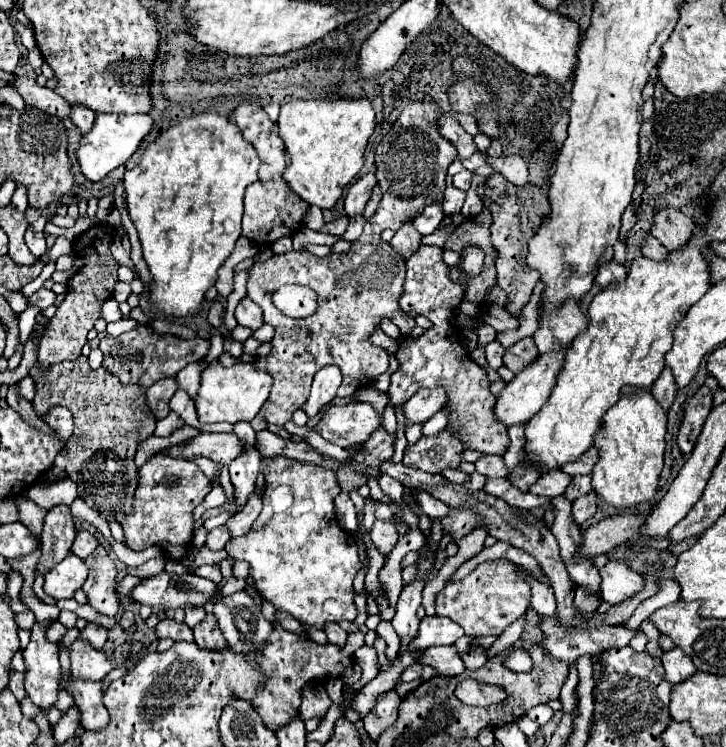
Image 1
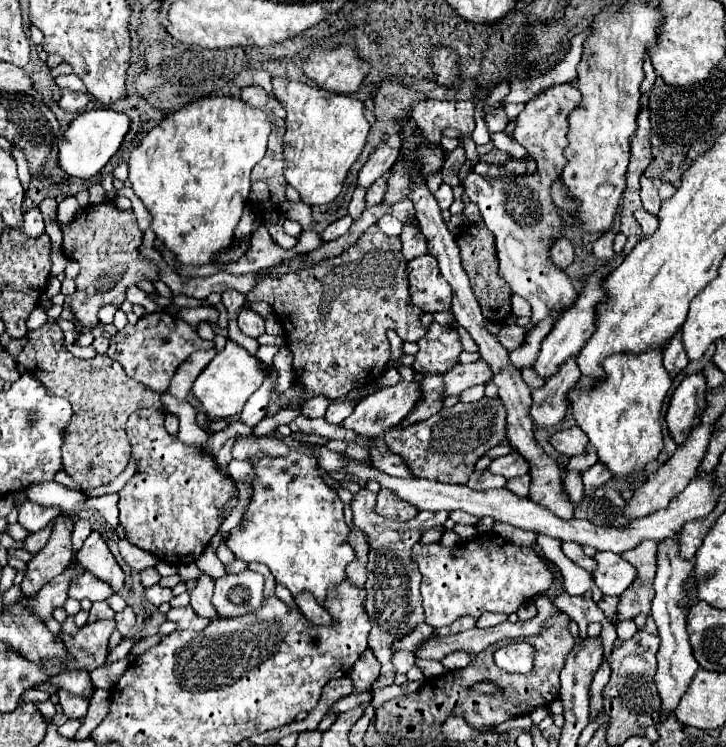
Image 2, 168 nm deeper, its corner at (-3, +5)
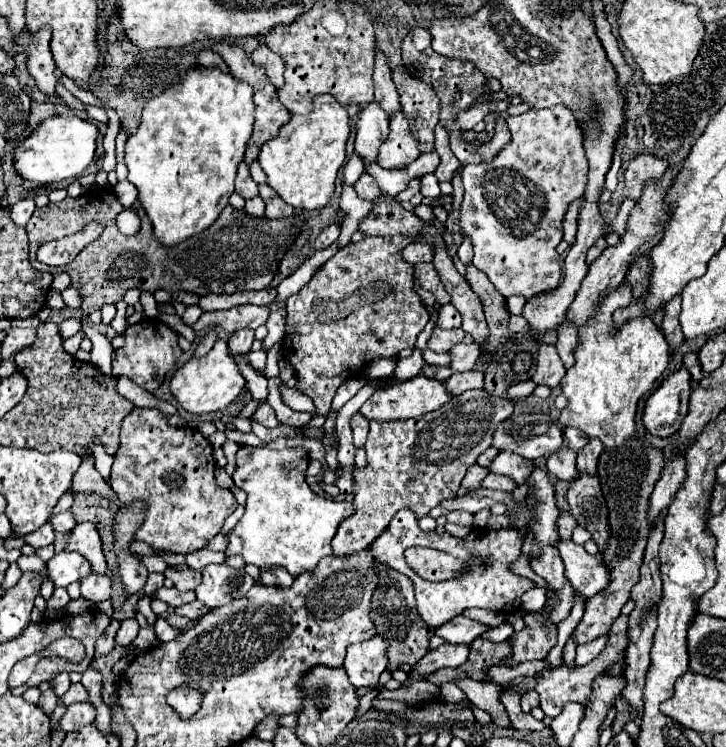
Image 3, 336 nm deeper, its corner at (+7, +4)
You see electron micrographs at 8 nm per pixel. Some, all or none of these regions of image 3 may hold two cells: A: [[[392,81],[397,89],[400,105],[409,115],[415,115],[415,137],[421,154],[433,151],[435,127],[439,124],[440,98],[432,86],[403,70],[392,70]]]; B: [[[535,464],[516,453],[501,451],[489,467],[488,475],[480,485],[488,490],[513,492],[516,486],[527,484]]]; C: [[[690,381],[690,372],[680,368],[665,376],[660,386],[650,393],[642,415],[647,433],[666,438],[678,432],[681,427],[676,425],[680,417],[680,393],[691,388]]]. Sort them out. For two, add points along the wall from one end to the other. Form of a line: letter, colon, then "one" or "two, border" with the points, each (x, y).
A: one
B: two, border (489, 472), (509, 476), (516, 485)
C: one

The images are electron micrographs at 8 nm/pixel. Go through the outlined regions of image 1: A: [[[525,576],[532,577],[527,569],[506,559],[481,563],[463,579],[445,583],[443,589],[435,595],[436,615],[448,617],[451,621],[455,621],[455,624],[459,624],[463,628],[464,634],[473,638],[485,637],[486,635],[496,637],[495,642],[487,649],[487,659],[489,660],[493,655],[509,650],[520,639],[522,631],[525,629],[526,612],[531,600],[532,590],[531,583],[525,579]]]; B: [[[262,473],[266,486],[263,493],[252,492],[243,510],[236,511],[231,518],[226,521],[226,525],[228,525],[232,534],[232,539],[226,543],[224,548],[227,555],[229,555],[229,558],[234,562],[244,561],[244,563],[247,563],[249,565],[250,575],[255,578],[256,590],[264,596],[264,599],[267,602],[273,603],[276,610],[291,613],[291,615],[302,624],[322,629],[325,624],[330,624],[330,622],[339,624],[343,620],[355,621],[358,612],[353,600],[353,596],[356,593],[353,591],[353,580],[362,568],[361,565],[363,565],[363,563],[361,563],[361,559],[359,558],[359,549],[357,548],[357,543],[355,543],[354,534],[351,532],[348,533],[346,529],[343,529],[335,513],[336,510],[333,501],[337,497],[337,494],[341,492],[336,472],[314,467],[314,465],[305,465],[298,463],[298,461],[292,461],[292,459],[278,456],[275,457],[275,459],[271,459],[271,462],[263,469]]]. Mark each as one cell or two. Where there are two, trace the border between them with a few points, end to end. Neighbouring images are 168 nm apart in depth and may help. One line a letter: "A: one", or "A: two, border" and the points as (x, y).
A: two, border (525, 613), (511, 622), (496, 637)
B: two, border (261, 493), (260, 512), (250, 525), (250, 528), (244, 534), (232, 538)

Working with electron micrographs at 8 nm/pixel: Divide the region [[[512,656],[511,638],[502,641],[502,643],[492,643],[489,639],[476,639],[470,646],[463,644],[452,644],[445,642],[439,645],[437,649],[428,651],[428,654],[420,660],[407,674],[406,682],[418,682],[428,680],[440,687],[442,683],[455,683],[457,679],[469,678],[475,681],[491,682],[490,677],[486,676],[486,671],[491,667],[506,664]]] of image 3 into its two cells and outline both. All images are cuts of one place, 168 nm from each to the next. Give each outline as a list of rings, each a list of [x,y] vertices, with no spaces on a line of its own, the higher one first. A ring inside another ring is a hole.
[[[481,637],[469,646],[469,657],[463,665],[437,670],[435,673],[428,674],[426,680],[435,683],[438,687],[442,683],[457,684],[457,679],[464,677],[475,681],[491,682],[490,677],[486,676],[486,671],[491,667],[506,664],[511,656],[511,638],[502,643],[492,643],[489,639]]]
[[[445,642],[437,649],[428,651],[428,654],[420,660],[407,674],[406,682],[418,682],[426,680],[428,674],[442,668],[457,667],[463,665],[469,657],[469,646]]]

